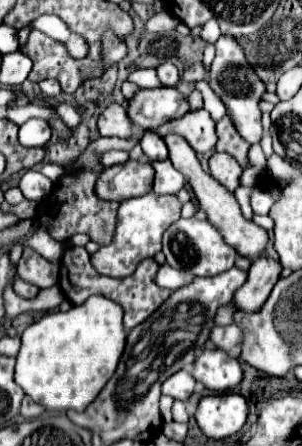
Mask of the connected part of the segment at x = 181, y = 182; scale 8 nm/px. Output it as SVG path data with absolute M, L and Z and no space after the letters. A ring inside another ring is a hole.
M168 159L154 161L152 167L156 171L156 181L154 181L156 195L176 195L186 185L186 179L182 177L182 173L178 173Z

